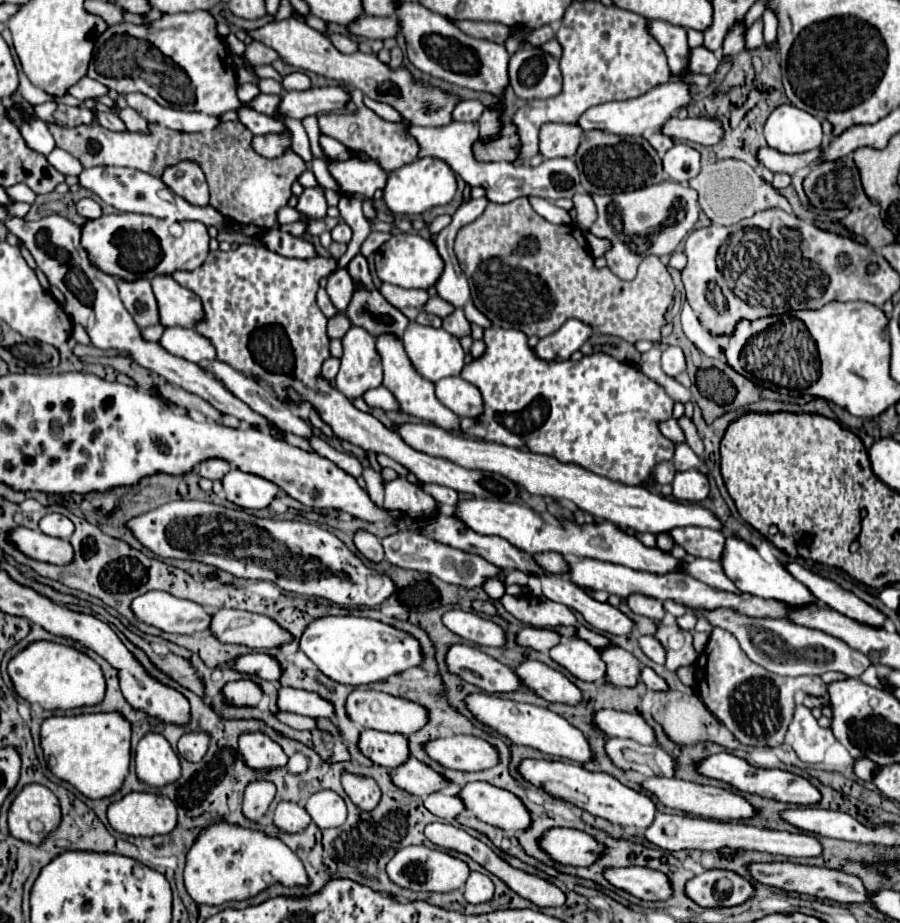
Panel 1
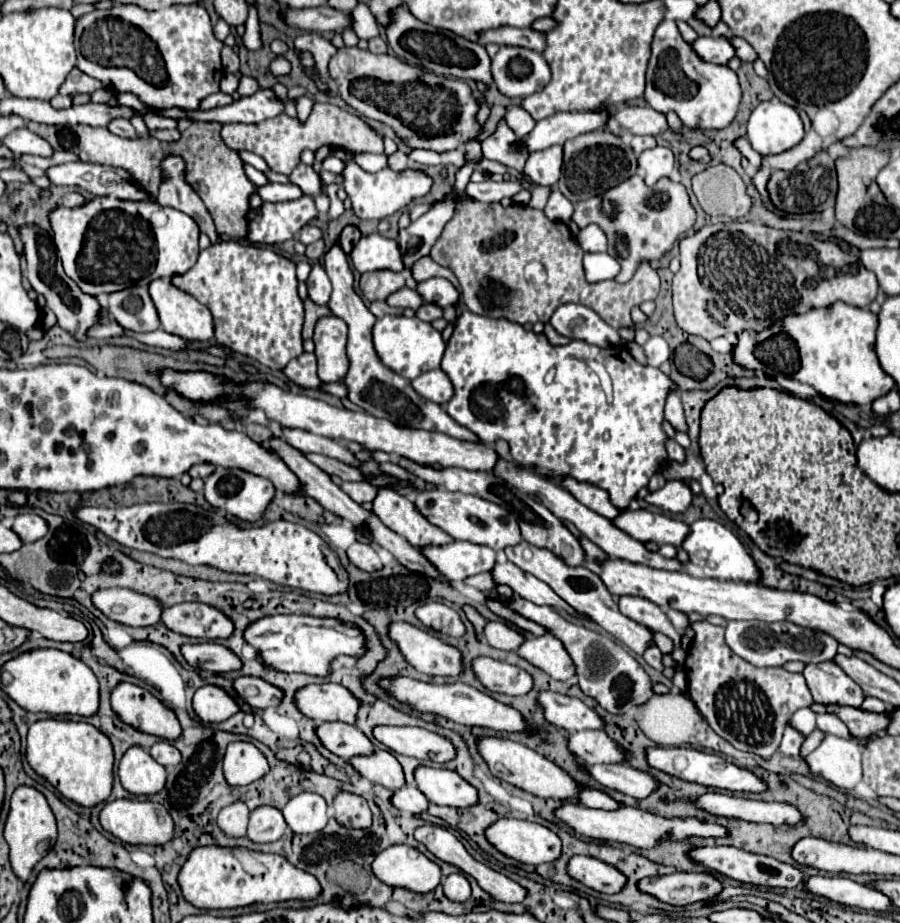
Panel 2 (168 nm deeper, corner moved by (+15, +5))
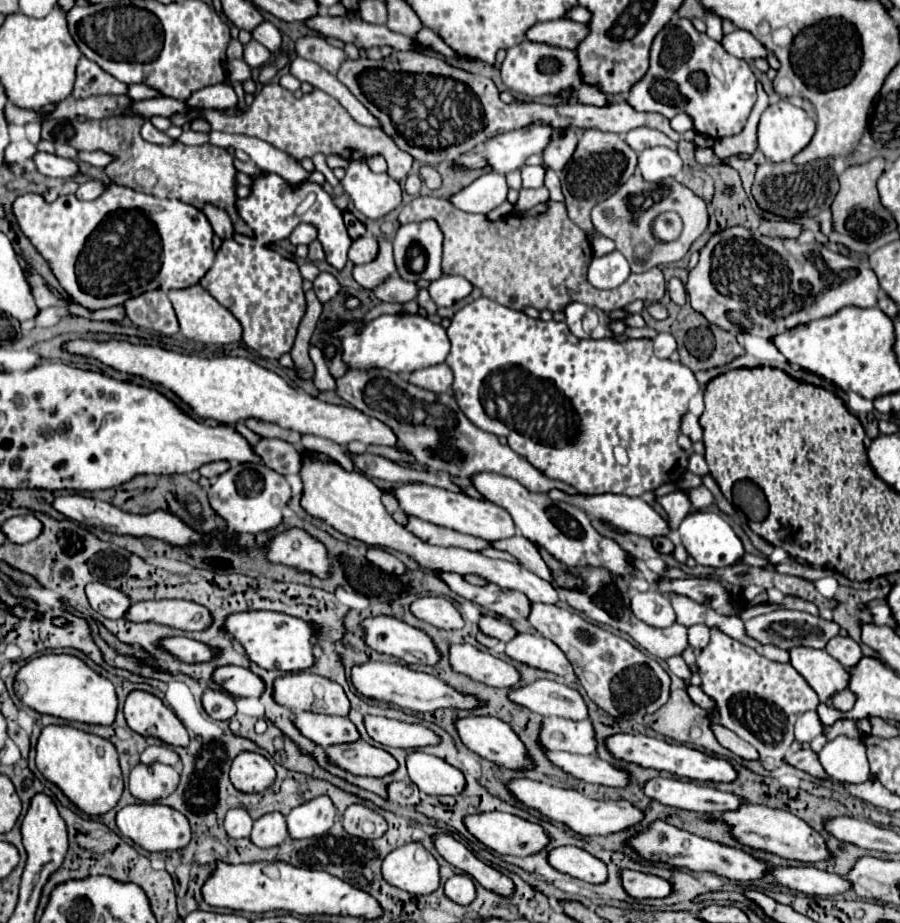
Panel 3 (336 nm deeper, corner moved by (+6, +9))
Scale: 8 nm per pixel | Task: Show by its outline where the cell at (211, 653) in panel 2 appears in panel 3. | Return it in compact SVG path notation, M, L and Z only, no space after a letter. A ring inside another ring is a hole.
M165 638L165 640L161 640L159 646L181 662L207 662L217 652L191 638Z

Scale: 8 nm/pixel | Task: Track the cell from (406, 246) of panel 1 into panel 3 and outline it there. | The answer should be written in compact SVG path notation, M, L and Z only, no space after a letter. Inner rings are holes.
M369 234L353 240L349 248L349 260L353 264L367 264L377 256L377 240Z

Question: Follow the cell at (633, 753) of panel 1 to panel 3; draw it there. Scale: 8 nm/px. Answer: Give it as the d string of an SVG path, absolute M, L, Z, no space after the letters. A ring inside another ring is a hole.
M543 718L539 740L545 750L565 750L571 754L595 754L595 738L589 720L573 722L565 718Z

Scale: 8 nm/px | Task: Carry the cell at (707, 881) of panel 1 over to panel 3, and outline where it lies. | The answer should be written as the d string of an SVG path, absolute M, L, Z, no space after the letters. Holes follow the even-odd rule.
M621 870L621 886L631 898L665 898L671 892L671 884L659 876L641 874L633 870Z

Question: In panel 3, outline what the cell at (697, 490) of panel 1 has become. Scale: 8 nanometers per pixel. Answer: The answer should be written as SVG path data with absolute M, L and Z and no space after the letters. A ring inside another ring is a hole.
M671 492L663 498L659 498L659 502L667 512L667 524L669 524L671 532L677 530L681 520L691 512L691 502L685 492Z

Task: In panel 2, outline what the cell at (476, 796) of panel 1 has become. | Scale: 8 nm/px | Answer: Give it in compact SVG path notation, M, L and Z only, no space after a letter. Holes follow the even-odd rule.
M420 766L416 768L414 776L422 794L434 804L452 808L470 808L478 800L476 788L452 770Z

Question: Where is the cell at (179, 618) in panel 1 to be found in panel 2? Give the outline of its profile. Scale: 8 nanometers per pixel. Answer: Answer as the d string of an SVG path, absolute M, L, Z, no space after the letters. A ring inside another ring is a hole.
M106 588L92 594L92 602L110 620L126 626L156 626L164 606L152 596L132 592L130 588Z

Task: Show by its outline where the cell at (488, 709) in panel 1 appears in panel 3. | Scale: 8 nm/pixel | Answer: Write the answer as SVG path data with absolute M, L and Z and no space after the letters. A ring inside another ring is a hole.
M365 662L351 668L351 684L355 690L373 700L383 700L389 704L395 704L399 708L407 708L413 712L429 712L437 708L475 708L481 706L481 702L475 696L465 696L455 692L449 684L437 680L435 676L415 672L403 664L391 664L391 662Z

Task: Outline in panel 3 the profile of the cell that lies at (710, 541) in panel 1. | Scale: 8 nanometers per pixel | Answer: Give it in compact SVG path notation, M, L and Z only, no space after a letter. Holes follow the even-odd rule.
M549 490L549 496L553 500L561 500L561 502L569 502L581 510L585 510L589 516L595 516L599 520L605 520L625 532L633 532L633 534L639 534L639 536L647 536L647 538L653 538L653 536L667 536L669 534L669 526L667 522L647 504L643 502L641 498L631 498L631 496L621 496L621 494L567 494L563 490Z

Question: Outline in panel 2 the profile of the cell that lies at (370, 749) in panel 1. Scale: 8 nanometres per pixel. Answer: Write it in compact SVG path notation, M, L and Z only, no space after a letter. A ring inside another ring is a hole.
M326 722L318 726L316 734L332 754L346 760L350 760L352 756L370 756L374 752L370 738L352 724Z

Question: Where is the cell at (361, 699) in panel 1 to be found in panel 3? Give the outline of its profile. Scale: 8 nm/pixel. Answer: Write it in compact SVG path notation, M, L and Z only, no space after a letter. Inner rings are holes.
M297 672L279 676L273 682L273 700L293 712L317 712L317 714L349 714L349 700L343 688L323 676L311 672Z

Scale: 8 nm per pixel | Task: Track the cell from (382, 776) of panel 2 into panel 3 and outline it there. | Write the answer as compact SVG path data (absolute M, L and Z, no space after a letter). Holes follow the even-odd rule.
M363 740L325 748L325 756L329 762L355 776L385 776L397 770L397 760L391 754L377 746L369 746Z

